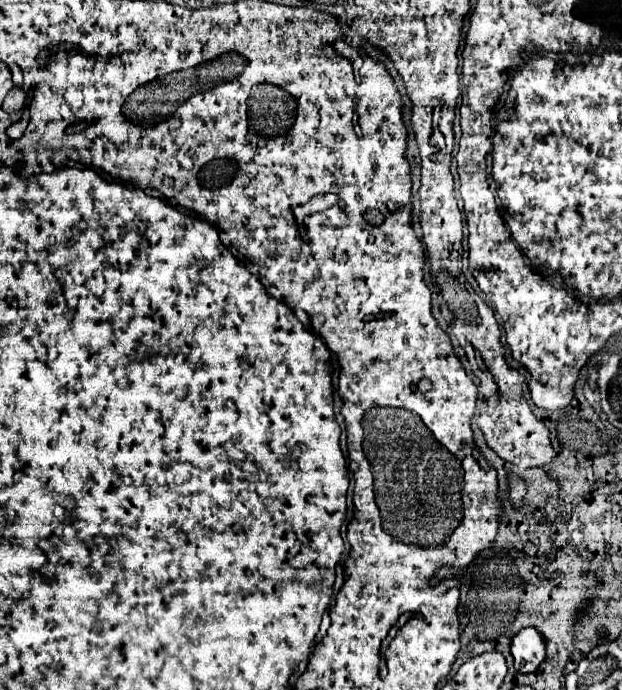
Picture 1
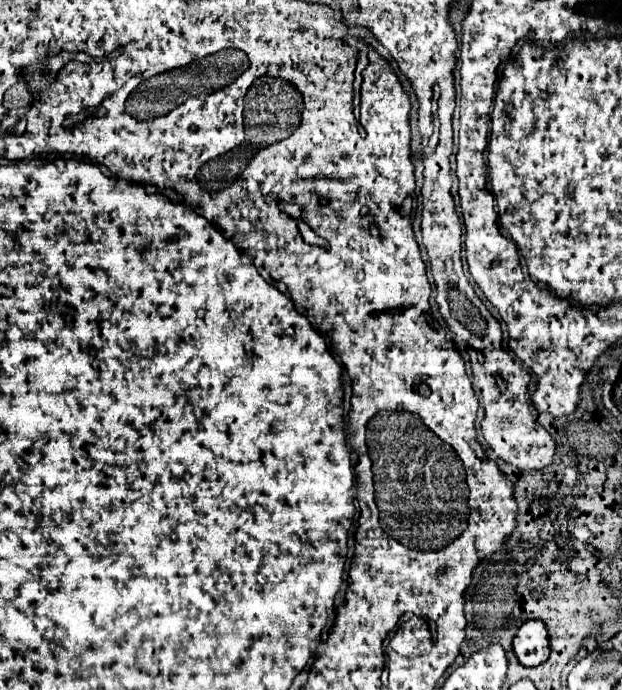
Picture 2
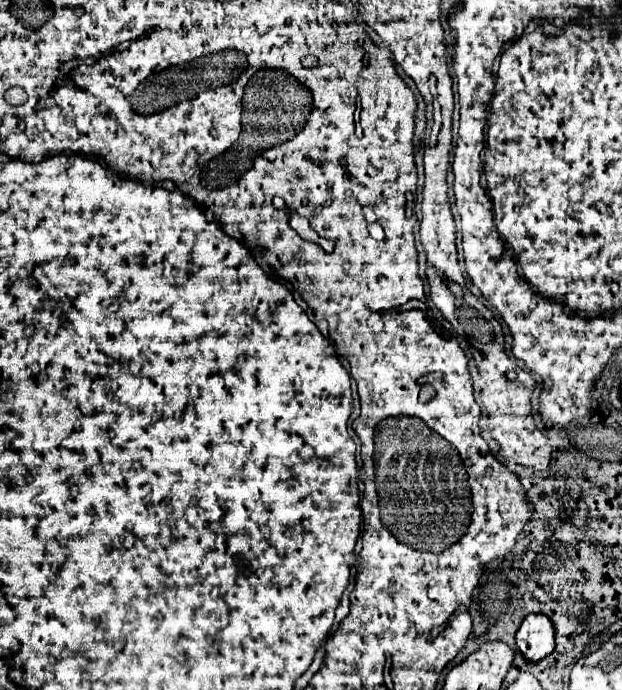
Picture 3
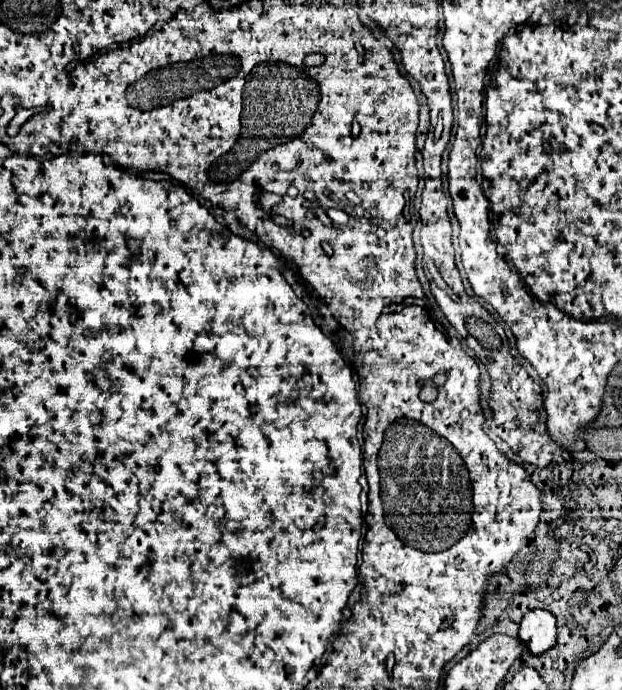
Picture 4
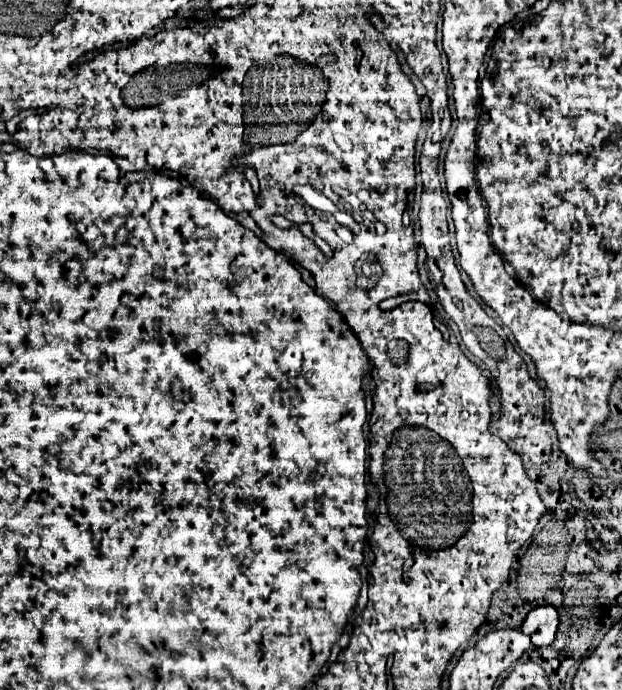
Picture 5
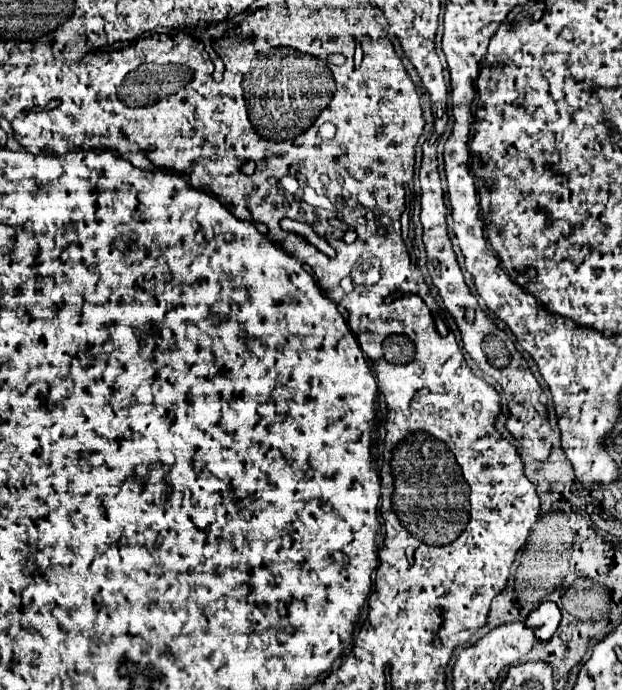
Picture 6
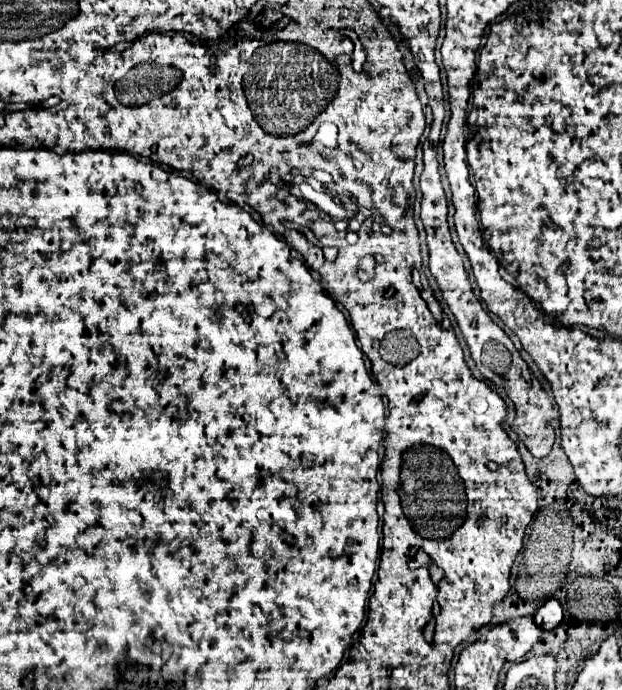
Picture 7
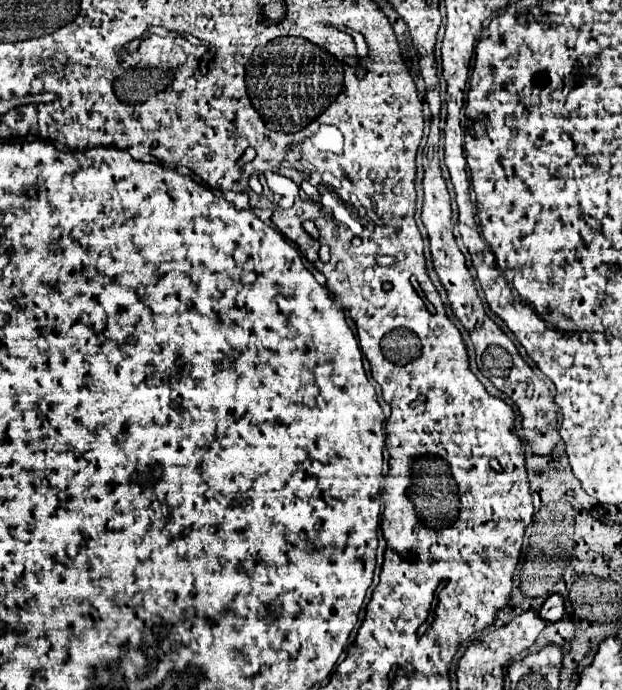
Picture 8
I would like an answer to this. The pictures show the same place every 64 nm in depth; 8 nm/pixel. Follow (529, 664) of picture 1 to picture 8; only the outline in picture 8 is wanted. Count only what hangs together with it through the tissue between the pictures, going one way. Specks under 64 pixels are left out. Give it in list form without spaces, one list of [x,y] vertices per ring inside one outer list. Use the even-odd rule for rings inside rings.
[[[560,594],[548,596],[548,600],[542,604],[538,616],[542,616],[542,620],[546,620],[546,622],[558,622],[564,616],[564,598]]]

